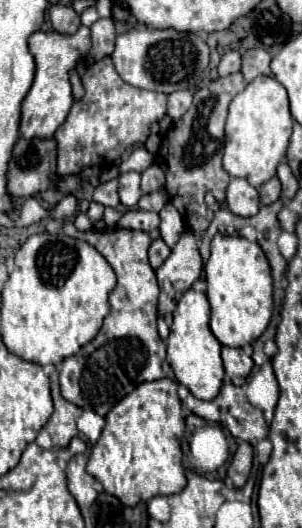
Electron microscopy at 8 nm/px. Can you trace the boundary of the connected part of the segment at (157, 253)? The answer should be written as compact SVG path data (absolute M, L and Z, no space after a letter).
M158 237L158 239L154 239L152 241L152 245L150 245L150 251L148 251L148 257L150 257L150 265L154 267L154 269L158 269L162 263L164 263L164 259L170 255L170 247Z

